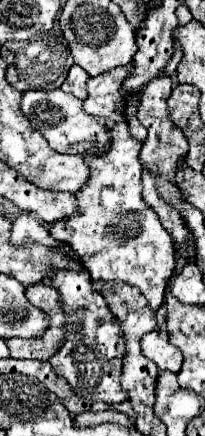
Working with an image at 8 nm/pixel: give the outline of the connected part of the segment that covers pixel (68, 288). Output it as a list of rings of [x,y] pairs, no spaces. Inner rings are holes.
[[[61,270],[53,276],[51,284],[61,294],[61,304],[65,310],[67,338],[63,348],[49,358],[51,366],[59,376],[63,376],[75,394],[87,400],[103,400],[109,404],[119,404],[127,400],[127,392],[121,388],[121,364],[125,358],[125,340],[117,318],[109,312],[105,298],[91,288],[89,272],[69,272]]]

